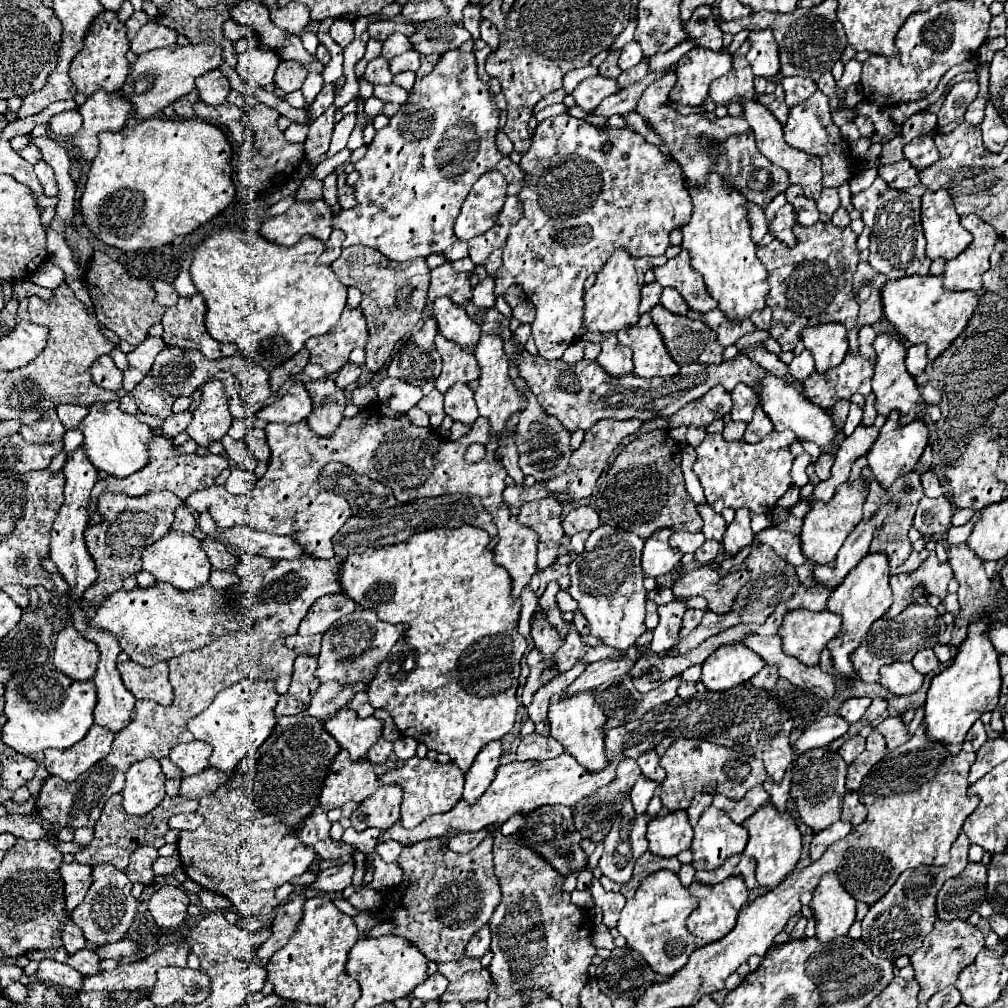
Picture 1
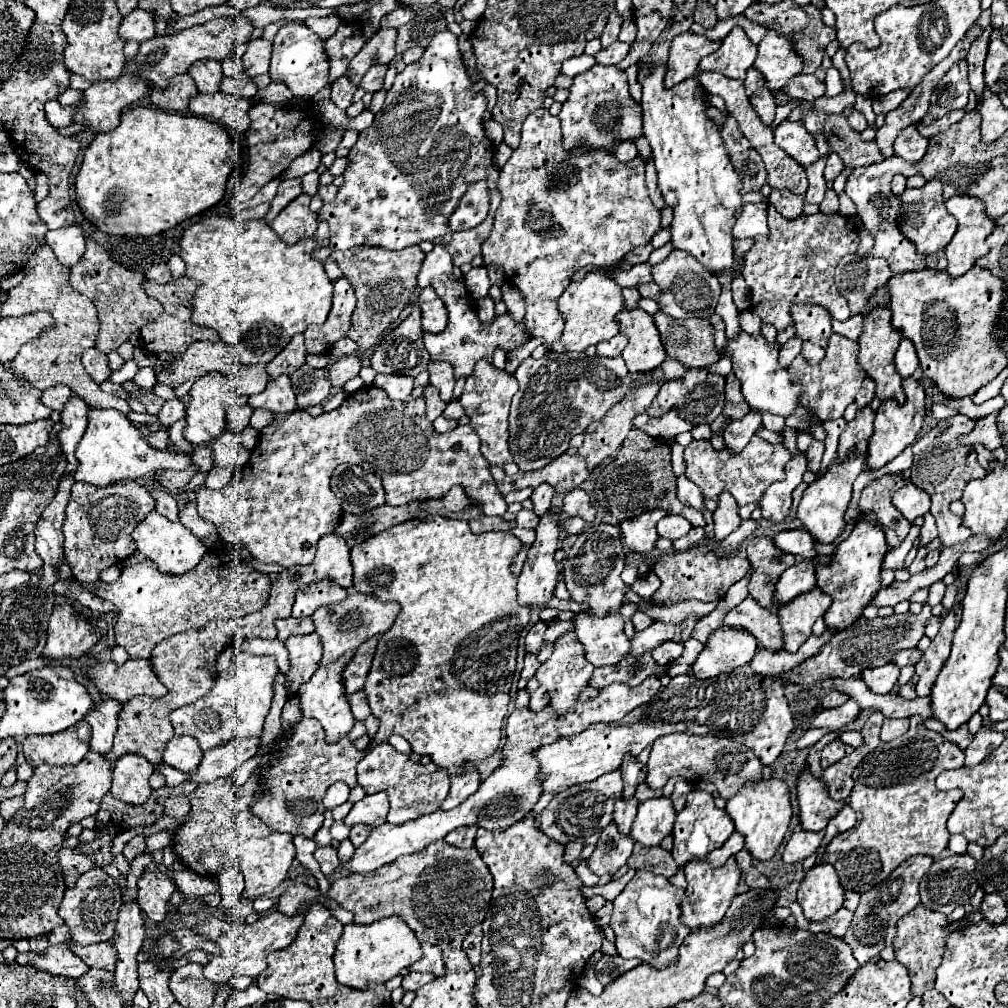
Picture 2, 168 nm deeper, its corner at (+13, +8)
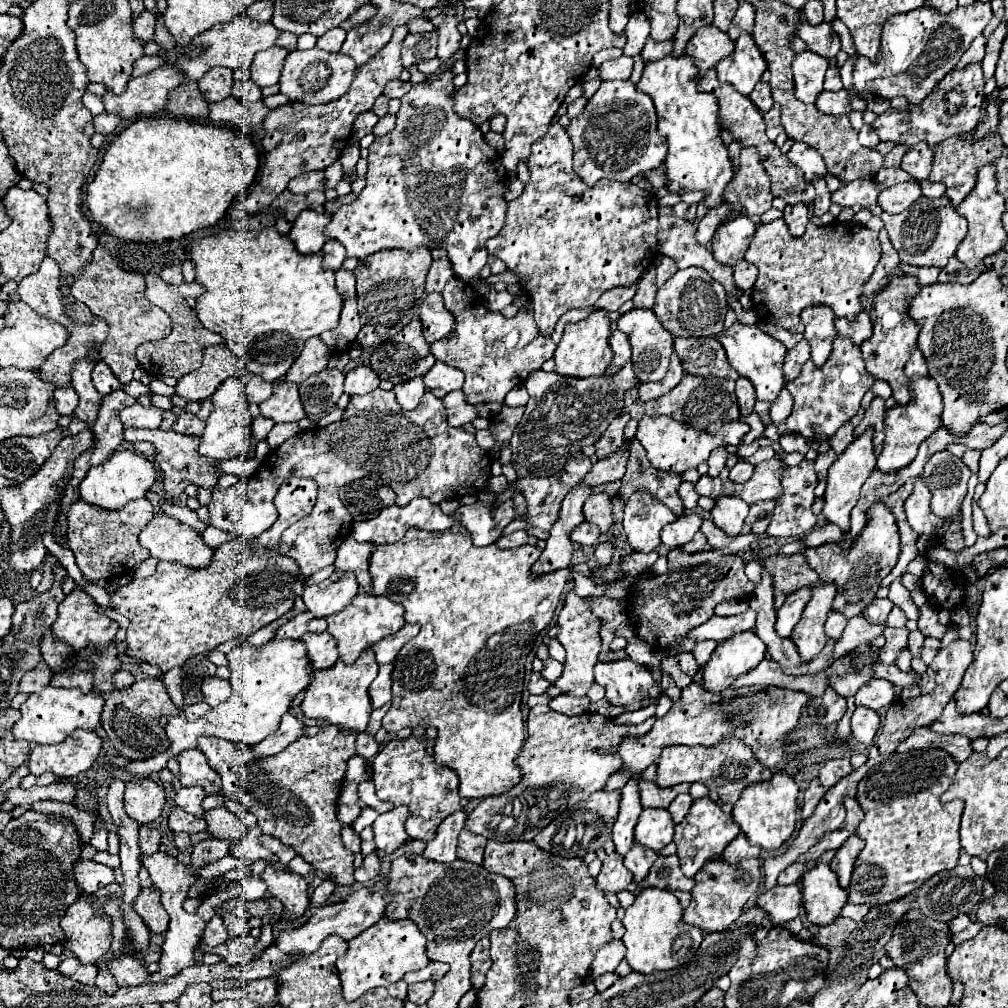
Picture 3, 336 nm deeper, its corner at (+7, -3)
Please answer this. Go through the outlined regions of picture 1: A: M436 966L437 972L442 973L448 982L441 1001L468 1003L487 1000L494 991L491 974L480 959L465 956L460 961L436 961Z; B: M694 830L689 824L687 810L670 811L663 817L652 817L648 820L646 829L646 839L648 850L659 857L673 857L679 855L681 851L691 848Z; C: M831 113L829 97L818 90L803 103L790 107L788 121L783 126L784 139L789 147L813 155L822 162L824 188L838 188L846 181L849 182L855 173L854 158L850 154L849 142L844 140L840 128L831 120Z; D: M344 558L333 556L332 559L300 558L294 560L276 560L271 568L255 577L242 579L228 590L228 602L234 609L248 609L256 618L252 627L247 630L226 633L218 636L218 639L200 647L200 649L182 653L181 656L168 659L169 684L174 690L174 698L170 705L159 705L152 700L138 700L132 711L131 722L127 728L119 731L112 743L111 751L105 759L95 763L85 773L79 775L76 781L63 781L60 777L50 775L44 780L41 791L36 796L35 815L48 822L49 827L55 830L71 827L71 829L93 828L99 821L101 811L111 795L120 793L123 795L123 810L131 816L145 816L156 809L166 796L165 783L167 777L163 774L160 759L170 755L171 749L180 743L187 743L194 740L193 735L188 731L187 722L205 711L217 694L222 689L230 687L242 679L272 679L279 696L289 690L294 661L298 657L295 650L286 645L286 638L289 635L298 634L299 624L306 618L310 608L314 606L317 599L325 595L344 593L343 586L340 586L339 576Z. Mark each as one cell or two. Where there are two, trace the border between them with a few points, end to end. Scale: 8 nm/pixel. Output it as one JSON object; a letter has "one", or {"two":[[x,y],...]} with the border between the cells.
{"A":"one","B":"one","C":"one","D":{"two":[[159,760],[153,756],[137,760],[125,772],[125,781],[120,793]]}}

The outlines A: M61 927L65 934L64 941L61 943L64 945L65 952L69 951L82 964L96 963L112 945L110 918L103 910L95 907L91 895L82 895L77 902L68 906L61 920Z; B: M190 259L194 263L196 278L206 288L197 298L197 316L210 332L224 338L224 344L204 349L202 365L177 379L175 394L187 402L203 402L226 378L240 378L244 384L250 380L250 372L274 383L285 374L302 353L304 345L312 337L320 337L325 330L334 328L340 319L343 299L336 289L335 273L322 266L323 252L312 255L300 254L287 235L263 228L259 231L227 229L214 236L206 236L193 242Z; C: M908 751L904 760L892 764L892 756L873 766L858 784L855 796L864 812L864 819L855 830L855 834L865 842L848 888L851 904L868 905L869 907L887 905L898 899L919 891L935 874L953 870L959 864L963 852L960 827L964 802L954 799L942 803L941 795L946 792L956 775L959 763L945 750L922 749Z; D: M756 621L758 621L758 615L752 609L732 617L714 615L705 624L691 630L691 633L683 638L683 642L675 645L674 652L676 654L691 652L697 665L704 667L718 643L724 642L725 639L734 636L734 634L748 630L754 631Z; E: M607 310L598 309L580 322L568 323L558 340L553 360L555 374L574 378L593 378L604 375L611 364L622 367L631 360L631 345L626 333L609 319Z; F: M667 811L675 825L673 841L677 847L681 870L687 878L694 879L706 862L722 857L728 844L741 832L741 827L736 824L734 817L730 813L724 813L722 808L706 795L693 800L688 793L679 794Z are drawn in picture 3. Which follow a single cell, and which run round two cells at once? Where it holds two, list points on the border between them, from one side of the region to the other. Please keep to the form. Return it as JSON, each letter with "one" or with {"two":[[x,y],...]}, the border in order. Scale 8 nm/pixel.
{"A":"one","B":{"two":[[223,344],[237,357],[250,371]]},"C":"one","D":{"two":[[717,643],[711,639],[703,639],[698,641],[691,651]]},"E":{"two":[[614,326],[607,338],[613,354],[612,363]]},"F":{"two":[[693,800],[683,819],[675,825]]}}

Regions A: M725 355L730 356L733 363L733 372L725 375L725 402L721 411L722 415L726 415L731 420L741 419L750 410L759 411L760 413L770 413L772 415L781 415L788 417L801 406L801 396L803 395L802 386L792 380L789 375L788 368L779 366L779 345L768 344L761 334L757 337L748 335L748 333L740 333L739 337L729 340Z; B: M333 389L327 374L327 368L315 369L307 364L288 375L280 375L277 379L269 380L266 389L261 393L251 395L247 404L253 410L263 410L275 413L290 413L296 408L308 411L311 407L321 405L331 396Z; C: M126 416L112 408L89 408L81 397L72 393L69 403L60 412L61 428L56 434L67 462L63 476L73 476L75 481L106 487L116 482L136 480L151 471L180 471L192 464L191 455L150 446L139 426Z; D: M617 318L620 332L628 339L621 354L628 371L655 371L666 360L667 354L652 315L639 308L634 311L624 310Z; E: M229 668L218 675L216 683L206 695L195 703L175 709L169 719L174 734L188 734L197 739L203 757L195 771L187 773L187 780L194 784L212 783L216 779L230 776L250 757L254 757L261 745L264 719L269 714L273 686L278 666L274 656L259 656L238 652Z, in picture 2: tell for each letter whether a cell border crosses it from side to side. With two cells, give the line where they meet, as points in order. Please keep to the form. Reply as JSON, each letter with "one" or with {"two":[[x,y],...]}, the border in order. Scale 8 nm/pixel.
{"A":{"two":[[733,371],[740,384],[743,400],[750,409]]},"B":{"two":[[289,376],[293,392],[297,407]]},"C":{"two":[[89,408],[86,411],[85,430],[75,447],[74,456],[78,465],[73,475]]},"D":"one","E":{"two":[[259,738],[235,737],[223,745],[214,746],[203,752]]}}

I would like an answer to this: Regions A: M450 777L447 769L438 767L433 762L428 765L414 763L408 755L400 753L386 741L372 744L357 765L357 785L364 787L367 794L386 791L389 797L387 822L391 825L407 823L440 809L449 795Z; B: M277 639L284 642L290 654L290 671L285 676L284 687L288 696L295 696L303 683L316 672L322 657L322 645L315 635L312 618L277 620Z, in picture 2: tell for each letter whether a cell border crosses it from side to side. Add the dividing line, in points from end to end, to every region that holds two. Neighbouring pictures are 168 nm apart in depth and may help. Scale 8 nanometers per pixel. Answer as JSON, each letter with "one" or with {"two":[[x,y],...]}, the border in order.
{"A":"one","B":{"two":[[314,633],[294,634],[284,642]]}}

